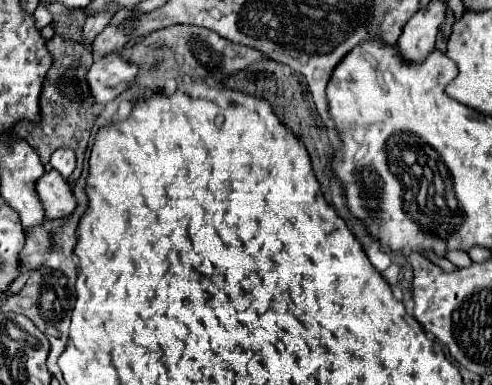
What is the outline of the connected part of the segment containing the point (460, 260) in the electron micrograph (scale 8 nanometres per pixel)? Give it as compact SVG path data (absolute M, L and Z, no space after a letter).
M453 251L453 253L445 253L445 259L449 259L453 265L457 265L457 267L467 267L467 265L471 265L473 261L469 259L469 255L467 253L461 253L461 251Z

